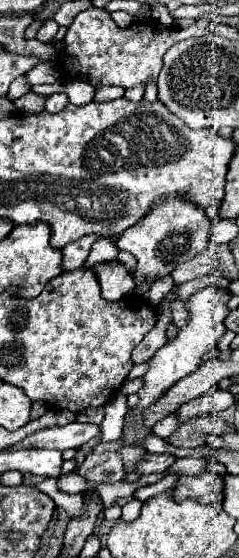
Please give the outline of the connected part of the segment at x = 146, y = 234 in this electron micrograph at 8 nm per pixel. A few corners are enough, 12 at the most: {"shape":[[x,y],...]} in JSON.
{"shape":[[161,198],[117,248],[141,294],[209,244],[205,210]]}

